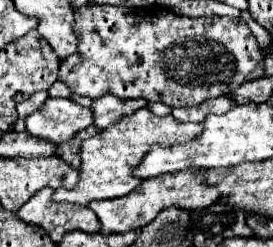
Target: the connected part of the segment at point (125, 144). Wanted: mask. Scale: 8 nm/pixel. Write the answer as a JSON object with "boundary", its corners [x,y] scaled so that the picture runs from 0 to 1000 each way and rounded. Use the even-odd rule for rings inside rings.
{"boundary":[[[505,441],[484,466],[447,474],[432,498],[374,522],[359,547],[308,563],[293,595],[293,725],[271,765],[205,765],[198,814],[205,822],[278,822],[278,830],[322,830],[344,806],[425,806],[447,789],[469,789],[513,749],[505,717],[484,717],[484,676],[505,668],[505,652],[527,636],[520,619],[542,611],[557,579],[586,587],[637,587],[689,563],[725,555],[740,530],[733,498],[667,498],[637,482],[630,466],[579,474],[549,441]]]}

